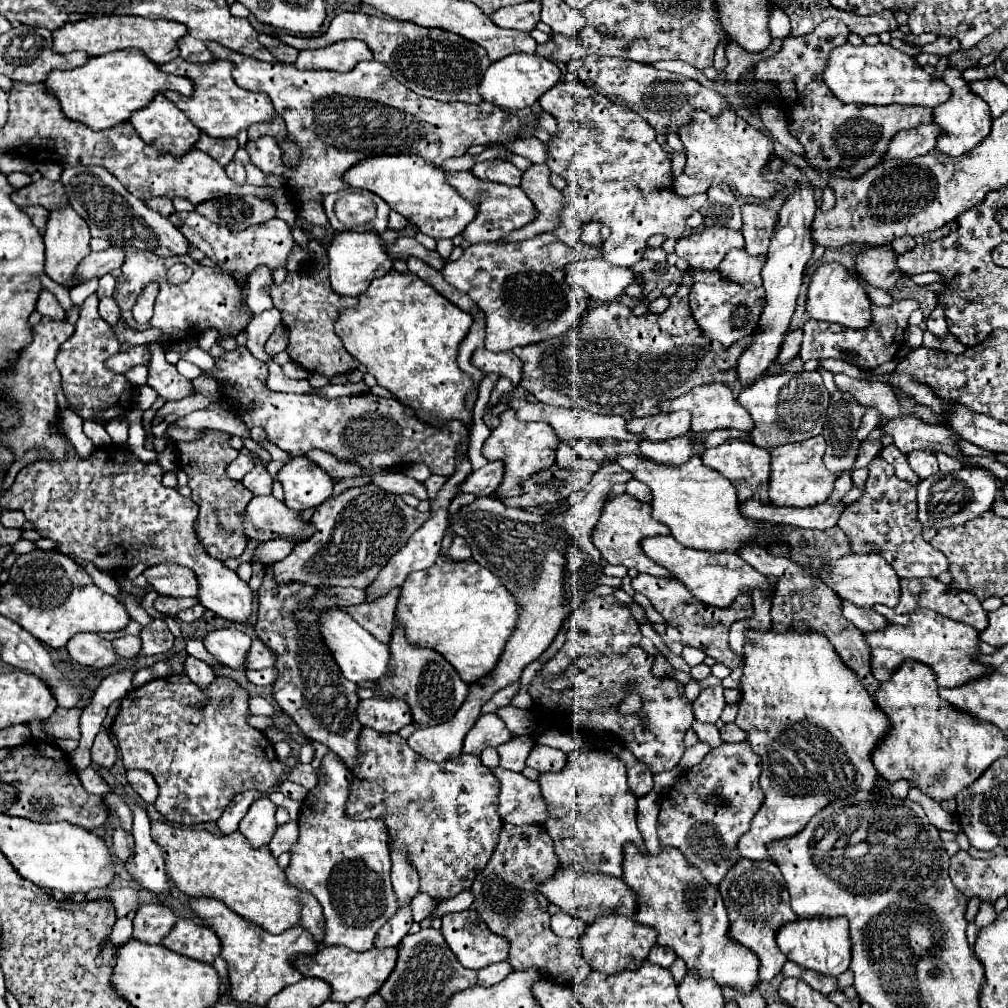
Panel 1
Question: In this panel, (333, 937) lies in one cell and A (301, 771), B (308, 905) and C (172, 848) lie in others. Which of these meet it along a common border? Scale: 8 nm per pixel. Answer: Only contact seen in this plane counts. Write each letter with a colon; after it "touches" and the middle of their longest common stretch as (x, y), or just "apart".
A: touches (315, 785)
B: touches (322, 911)
C: touches (290, 882)

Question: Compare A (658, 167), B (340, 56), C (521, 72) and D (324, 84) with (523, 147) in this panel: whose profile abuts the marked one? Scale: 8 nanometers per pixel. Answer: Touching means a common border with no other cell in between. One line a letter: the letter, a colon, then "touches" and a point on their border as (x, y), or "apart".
A: touches (546, 153)
B: apart
C: apart
D: touches (511, 141)

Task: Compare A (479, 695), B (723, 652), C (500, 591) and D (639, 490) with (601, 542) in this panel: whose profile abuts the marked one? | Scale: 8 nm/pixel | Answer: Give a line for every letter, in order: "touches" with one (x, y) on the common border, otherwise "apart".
A: touches (593, 528)
B: touches (653, 575)
C: apart
D: touches (637, 499)

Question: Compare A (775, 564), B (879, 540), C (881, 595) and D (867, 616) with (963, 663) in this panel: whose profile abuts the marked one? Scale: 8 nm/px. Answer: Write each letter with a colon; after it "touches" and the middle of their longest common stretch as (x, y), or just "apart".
A: touches (869, 658)
B: apart
C: apart
D: touches (877, 629)

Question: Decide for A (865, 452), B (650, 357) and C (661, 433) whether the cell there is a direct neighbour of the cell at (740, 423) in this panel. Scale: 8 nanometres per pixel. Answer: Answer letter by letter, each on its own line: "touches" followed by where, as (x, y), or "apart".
A: apart
B: touches (688, 392)
C: touches (684, 411)

